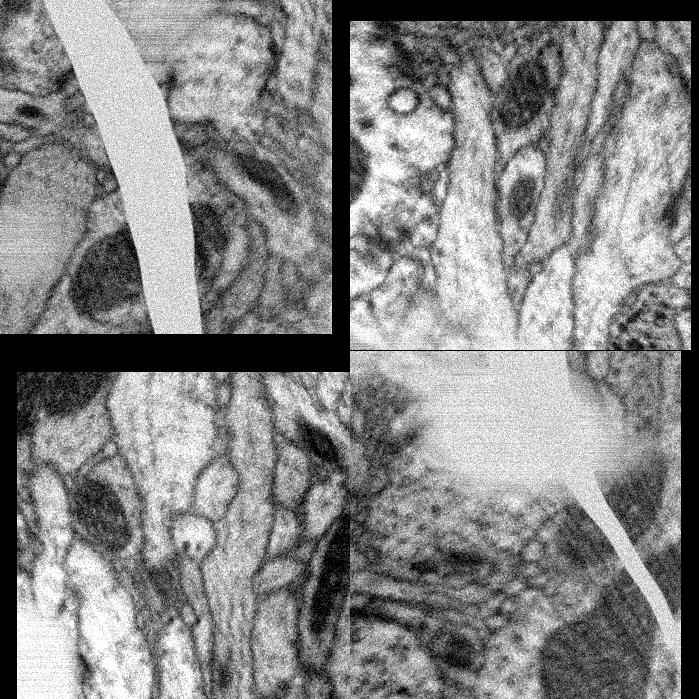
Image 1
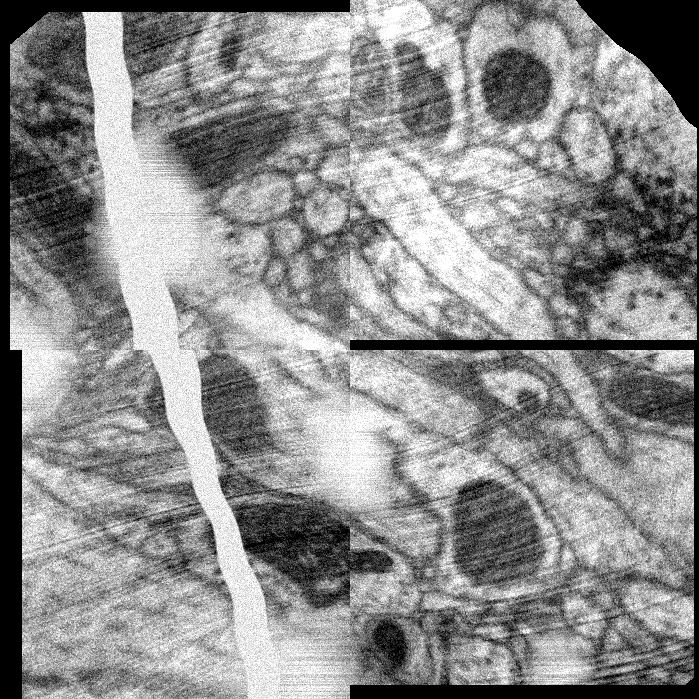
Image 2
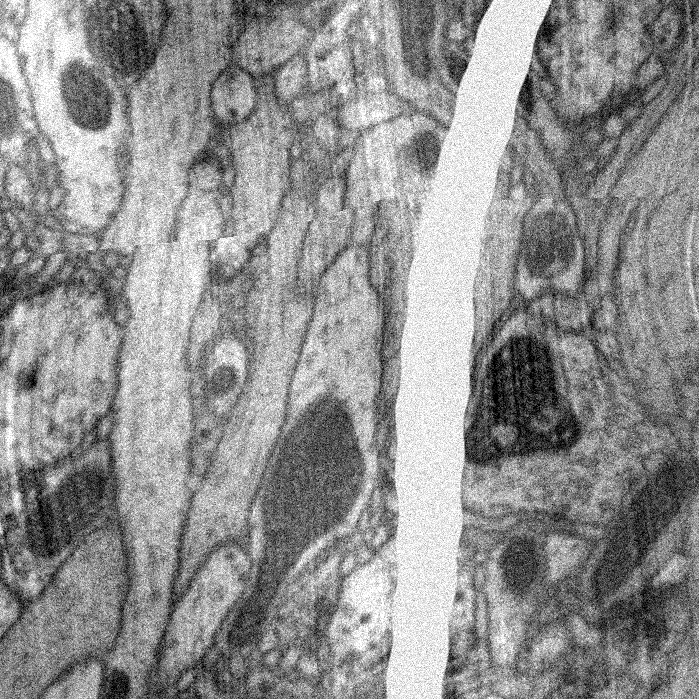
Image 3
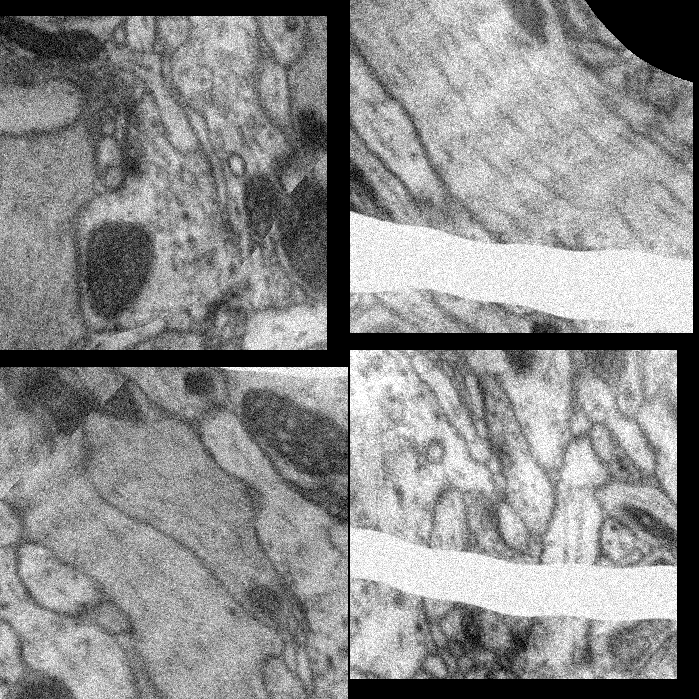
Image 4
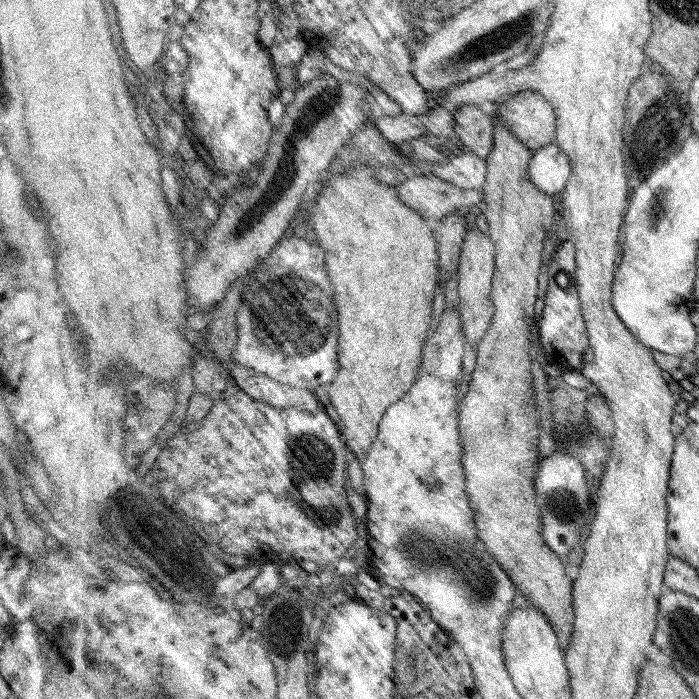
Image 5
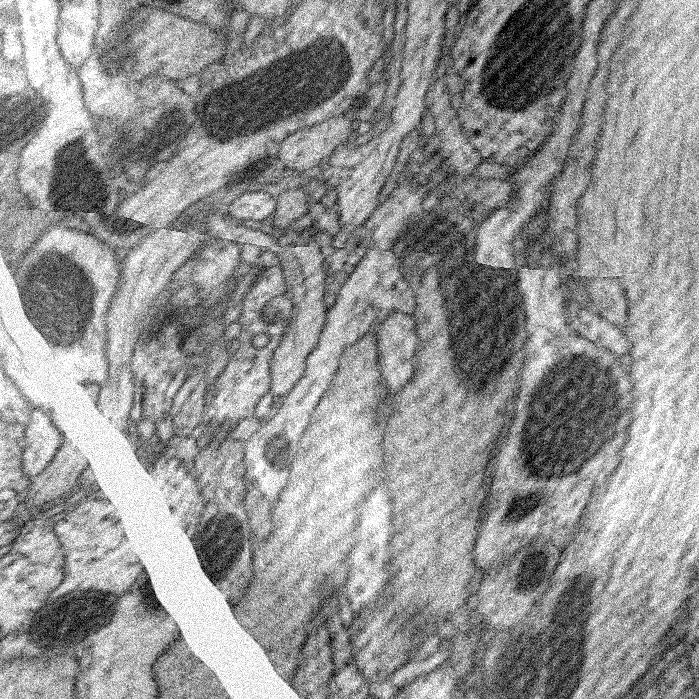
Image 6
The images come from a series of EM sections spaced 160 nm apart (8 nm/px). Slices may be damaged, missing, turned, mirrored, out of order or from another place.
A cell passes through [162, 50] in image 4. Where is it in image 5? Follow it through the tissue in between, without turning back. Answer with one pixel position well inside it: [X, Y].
[473, 129]

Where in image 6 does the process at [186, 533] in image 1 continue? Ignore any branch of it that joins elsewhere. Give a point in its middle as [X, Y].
[256, 206]

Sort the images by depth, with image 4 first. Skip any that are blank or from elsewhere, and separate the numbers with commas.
4, 6, 2, 3, 5, 1

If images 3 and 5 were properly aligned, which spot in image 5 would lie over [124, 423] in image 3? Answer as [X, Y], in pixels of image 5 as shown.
[650, 528]

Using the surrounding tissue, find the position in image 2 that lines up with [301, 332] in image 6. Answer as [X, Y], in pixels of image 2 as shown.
[403, 326]

